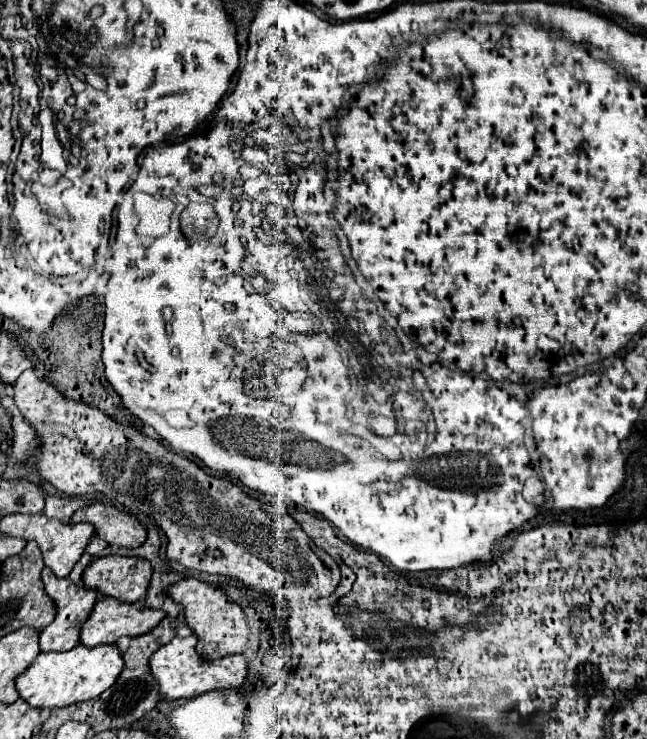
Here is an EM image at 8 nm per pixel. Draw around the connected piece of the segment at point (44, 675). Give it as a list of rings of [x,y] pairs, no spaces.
[[[76,645],[64,653],[40,653],[34,663],[16,677],[16,691],[18,695],[30,705],[38,709],[58,709],[68,707],[72,703],[88,701],[98,697],[102,691],[116,681],[124,667],[122,655],[116,645],[98,645],[98,647],[84,647]]]

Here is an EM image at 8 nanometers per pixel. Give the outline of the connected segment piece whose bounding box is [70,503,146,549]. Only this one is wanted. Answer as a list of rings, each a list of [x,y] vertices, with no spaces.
[[[92,503],[84,509],[78,509],[70,523],[90,523],[94,525],[94,535],[108,541],[110,547],[124,547],[124,549],[136,549],[146,539],[146,529],[140,525],[140,521],[124,513],[116,507]]]

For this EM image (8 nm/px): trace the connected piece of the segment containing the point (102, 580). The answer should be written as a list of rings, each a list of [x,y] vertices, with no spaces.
[[[106,555],[94,559],[86,567],[82,573],[82,585],[114,597],[120,603],[136,603],[144,601],[150,575],[150,563],[144,559]]]

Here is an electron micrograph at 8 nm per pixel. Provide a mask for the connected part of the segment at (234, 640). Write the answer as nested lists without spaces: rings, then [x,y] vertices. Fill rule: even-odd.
[[[188,577],[188,579],[182,579],[182,581],[174,583],[174,585],[170,585],[166,589],[166,595],[172,601],[176,601],[178,605],[184,607],[186,625],[198,637],[196,653],[200,653],[200,657],[204,657],[204,659],[220,659],[220,657],[226,657],[226,655],[242,653],[242,649],[246,645],[246,639],[248,639],[248,625],[244,621],[242,609],[236,603],[232,603],[224,595],[222,589]],[[212,645],[214,645],[214,651],[212,651]]]

